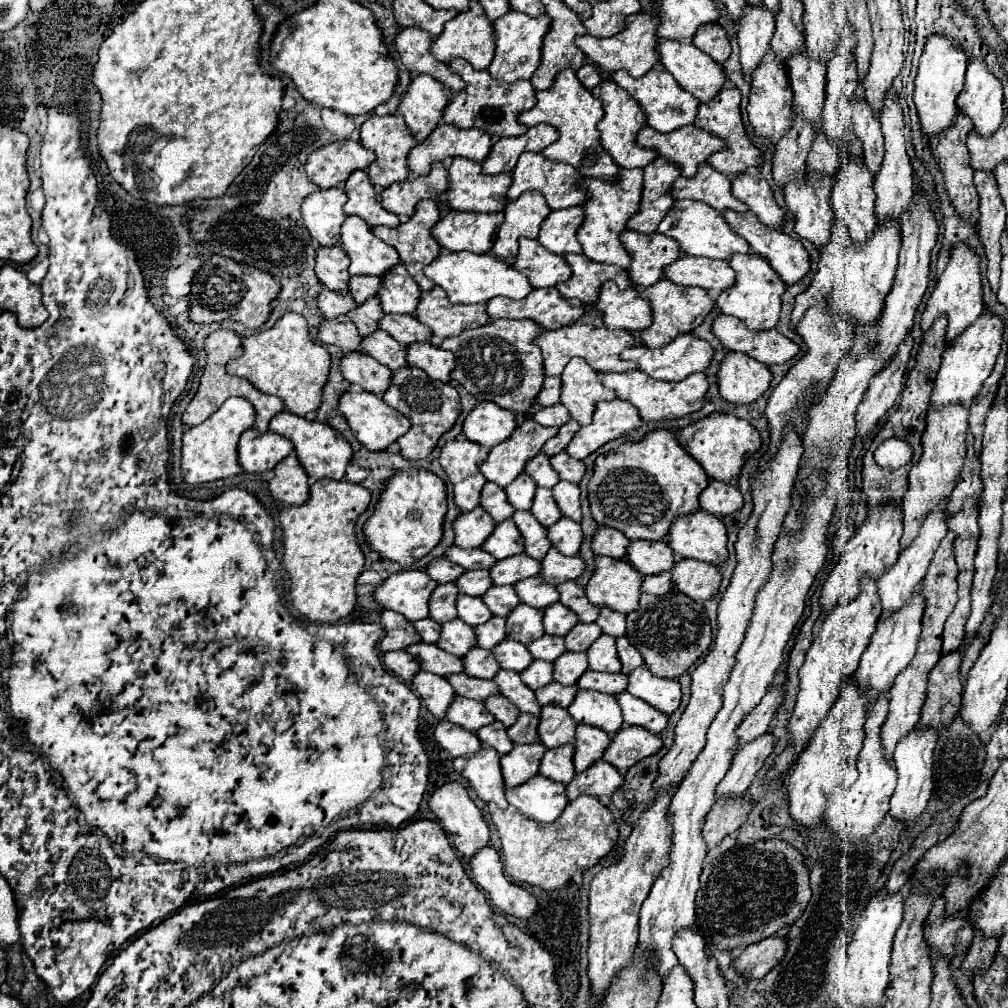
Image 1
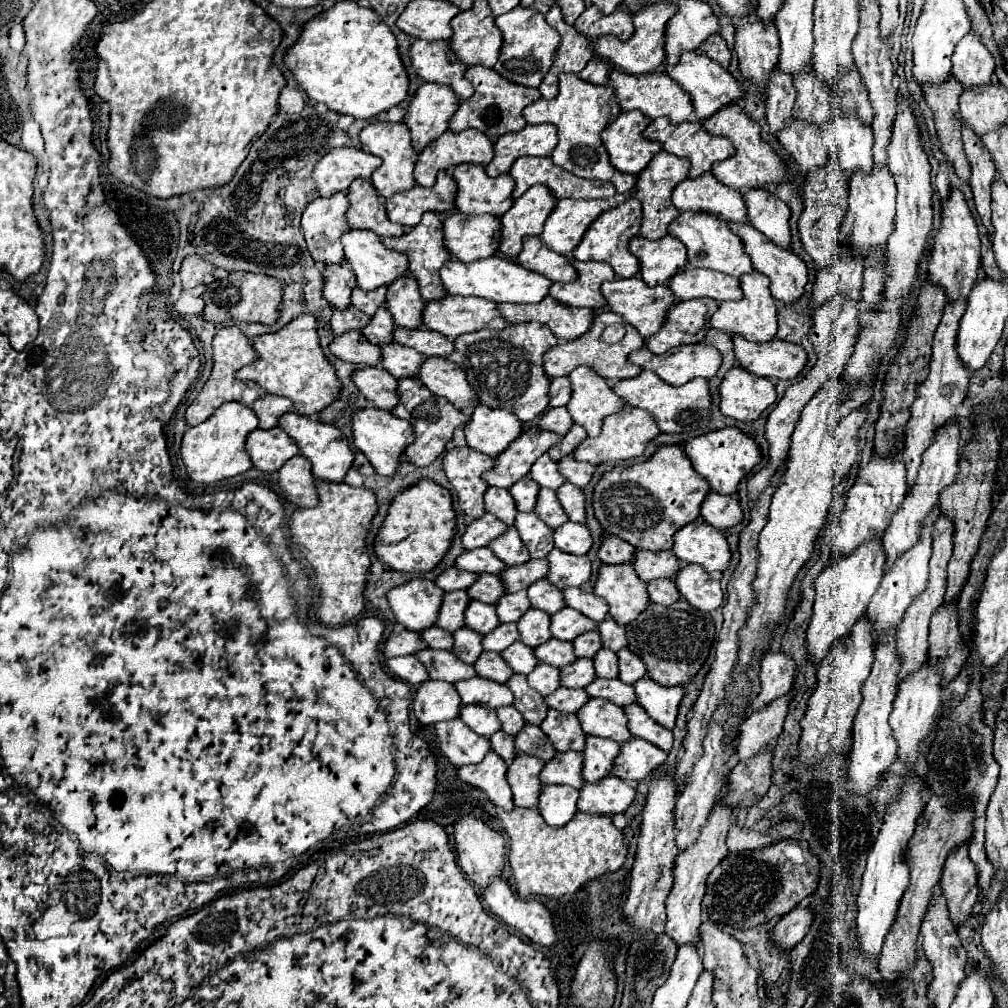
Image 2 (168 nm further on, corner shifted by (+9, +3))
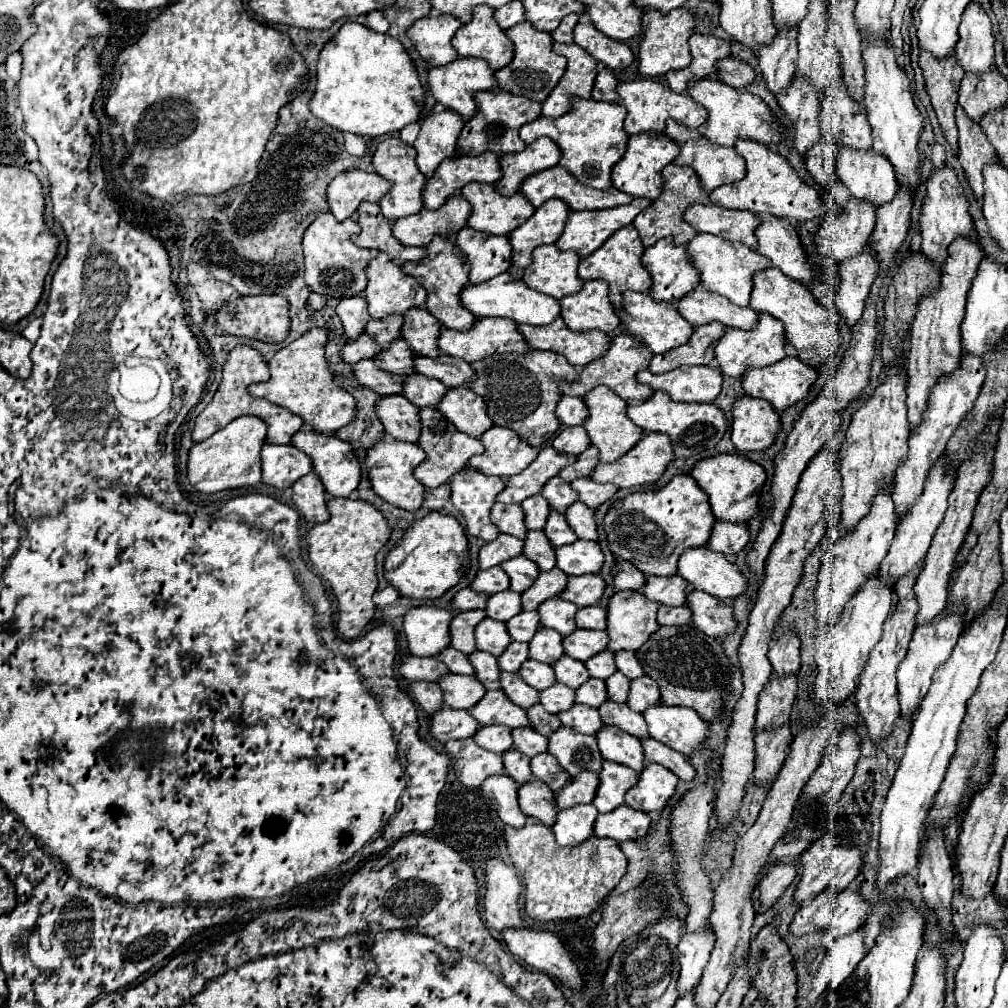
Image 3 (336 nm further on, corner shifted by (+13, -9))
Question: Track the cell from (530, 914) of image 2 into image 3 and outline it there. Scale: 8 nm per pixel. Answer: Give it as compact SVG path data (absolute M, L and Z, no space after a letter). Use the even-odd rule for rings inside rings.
M505 928L501 934L509 952L527 966L557 976L571 988L579 990L583 986L581 972L555 934L535 928Z

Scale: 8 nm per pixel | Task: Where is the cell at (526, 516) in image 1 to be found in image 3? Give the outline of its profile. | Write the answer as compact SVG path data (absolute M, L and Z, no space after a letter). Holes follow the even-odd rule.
M529 530L523 542L523 556L533 560L539 570L551 570L555 566L555 550L543 530Z

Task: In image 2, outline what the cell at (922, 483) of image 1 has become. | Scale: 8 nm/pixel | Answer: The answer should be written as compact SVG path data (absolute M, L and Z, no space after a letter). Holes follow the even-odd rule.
M963 298L963 302L947 302L945 304L943 318L941 318L941 322L935 330L935 338L933 338L933 356L929 362L929 374L917 386L917 398L909 408L911 418L905 426L905 450L903 450L909 486L915 482L917 470L921 466L921 456L927 450L927 446L933 442L935 430L955 418L957 406L967 396L967 384L969 384L971 374L967 374L967 370L963 370L963 362L959 362L959 354L955 354L955 334L959 330L961 316L965 314L965 306L967 306L967 298Z

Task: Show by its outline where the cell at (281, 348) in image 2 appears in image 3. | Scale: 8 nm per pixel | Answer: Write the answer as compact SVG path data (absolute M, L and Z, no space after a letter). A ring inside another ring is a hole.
M321 328L307 330L303 336L299 336L289 346L281 348L267 362L271 378L267 382L251 384L247 390L251 396L265 398L271 404L283 406L293 414L301 416L305 424L311 426L315 432L333 434L335 430L351 422L355 414L355 398L333 382L333 374L329 372L325 352L323 352L325 342L327 342L327 330Z

